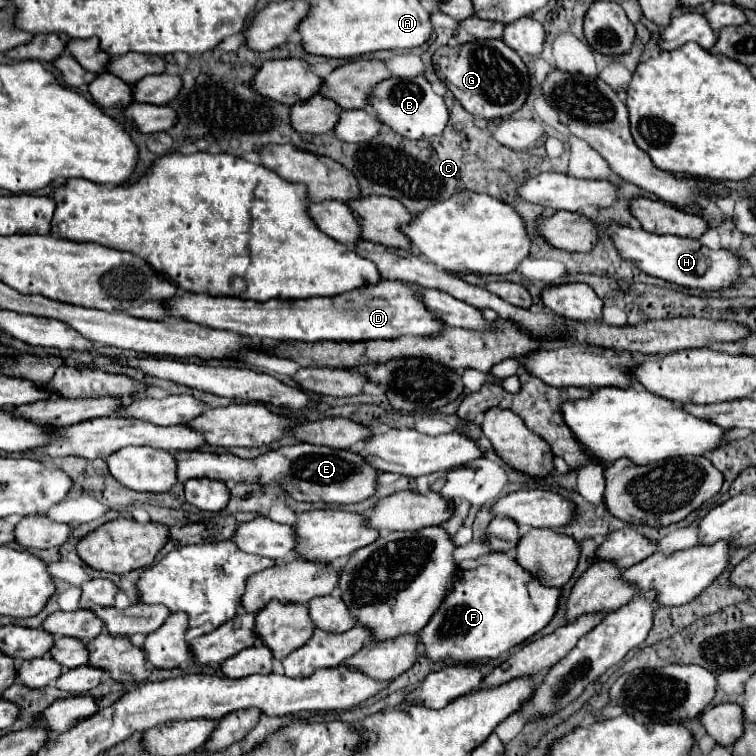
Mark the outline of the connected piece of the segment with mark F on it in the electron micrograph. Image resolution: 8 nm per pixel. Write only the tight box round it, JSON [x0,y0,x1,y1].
[420,553,560,663]

